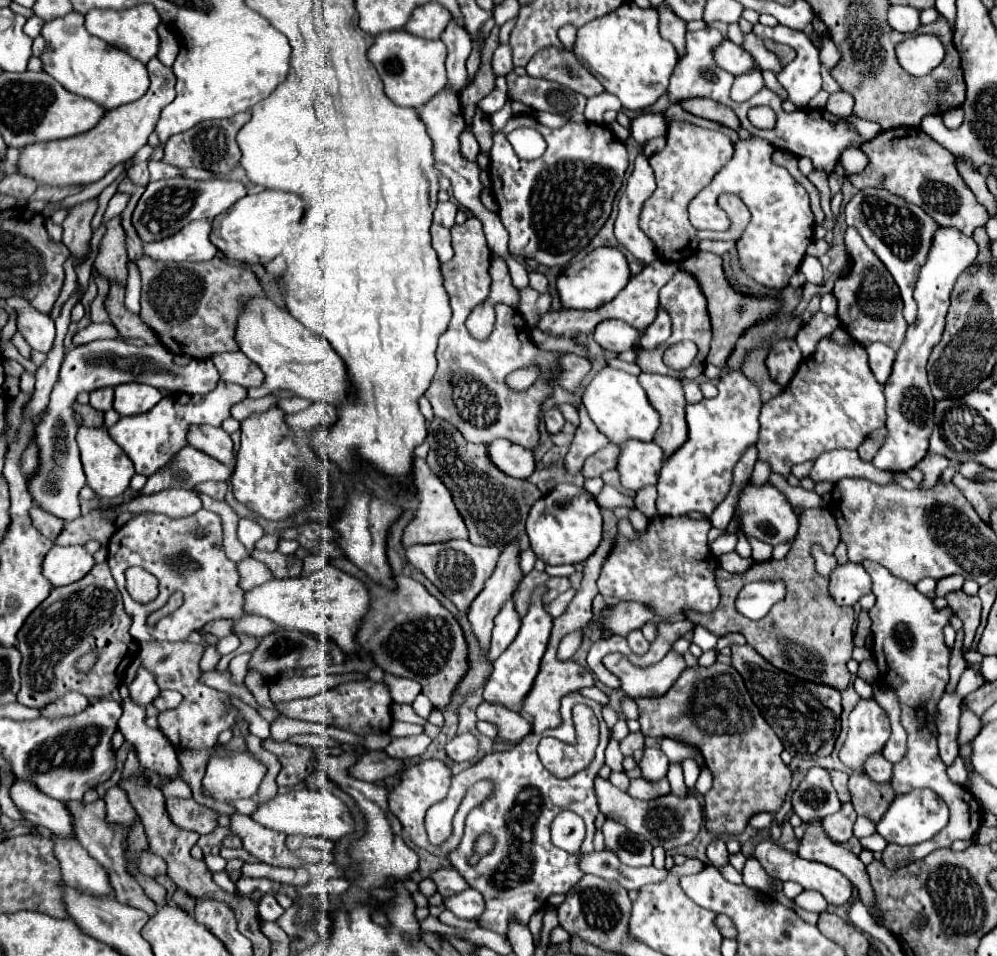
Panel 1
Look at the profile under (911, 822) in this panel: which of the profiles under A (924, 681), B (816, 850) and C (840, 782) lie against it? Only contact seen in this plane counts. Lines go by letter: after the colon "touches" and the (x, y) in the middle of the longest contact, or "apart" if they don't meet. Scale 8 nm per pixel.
A: touches (935, 833)
B: apart
C: apart

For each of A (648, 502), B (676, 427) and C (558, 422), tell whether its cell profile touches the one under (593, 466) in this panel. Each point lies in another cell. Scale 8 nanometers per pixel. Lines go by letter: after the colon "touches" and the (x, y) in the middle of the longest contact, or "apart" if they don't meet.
A: apart
B: apart
C: apart

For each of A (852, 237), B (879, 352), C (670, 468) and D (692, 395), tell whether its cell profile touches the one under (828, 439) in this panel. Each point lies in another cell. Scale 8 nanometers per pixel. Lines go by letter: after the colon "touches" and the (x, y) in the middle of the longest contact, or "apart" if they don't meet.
A: touches (860, 342)
B: touches (871, 369)
C: touches (759, 423)
D: apart

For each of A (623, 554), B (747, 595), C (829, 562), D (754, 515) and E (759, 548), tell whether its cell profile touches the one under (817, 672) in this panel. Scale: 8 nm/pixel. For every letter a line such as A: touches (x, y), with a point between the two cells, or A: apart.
A: touches (719, 598)
B: touches (770, 608)
C: touches (814, 560)
D: touches (797, 532)
E: touches (763, 561)

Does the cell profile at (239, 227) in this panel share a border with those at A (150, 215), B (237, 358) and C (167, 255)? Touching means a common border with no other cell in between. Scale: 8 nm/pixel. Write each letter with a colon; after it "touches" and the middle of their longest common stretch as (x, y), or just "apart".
A: touches (227, 209)
B: apart
C: touches (210, 238)

